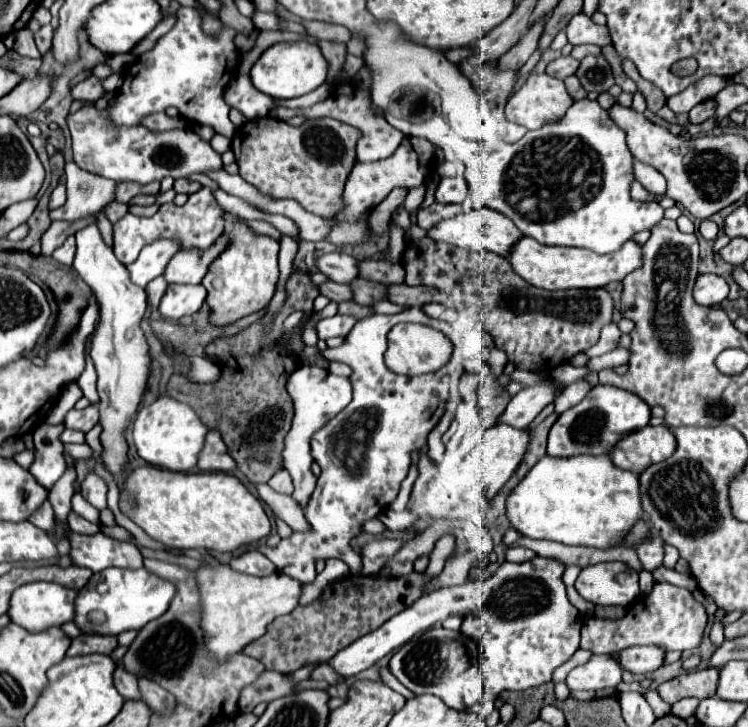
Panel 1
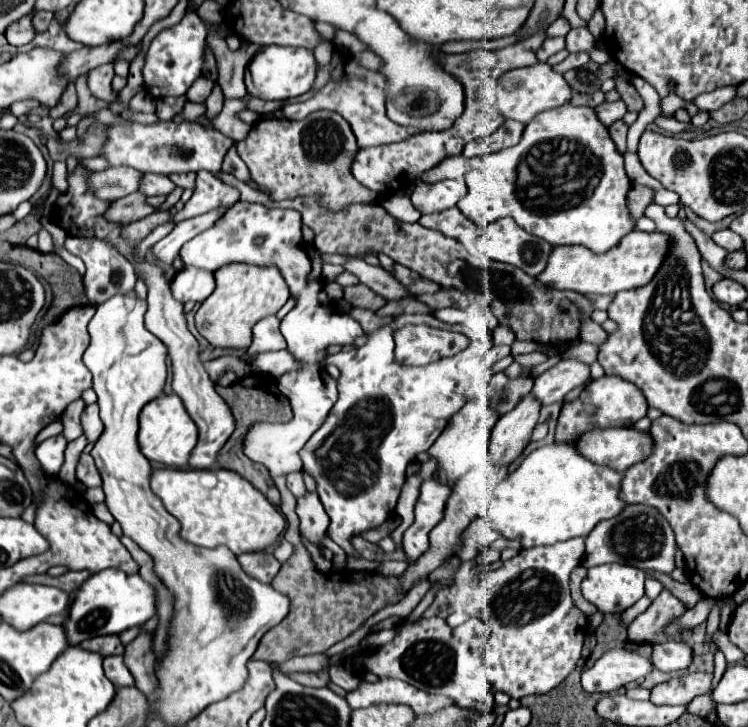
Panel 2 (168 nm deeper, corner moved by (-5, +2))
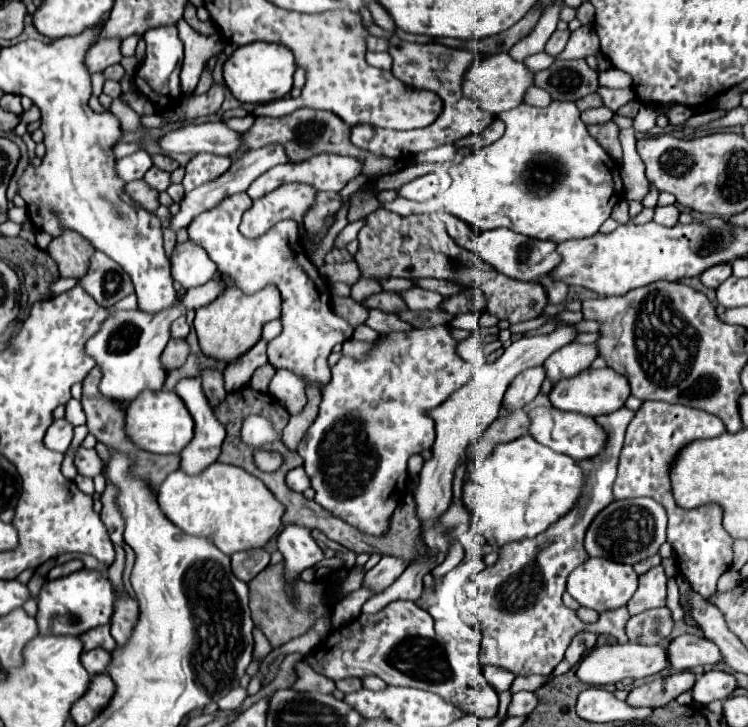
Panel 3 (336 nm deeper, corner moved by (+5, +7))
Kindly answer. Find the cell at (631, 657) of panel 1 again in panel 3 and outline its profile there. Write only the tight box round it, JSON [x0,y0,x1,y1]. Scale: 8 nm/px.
[668,634,724,670]

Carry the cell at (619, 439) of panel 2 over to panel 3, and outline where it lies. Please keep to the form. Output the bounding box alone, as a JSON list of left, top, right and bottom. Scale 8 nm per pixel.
[528,408,606,460]

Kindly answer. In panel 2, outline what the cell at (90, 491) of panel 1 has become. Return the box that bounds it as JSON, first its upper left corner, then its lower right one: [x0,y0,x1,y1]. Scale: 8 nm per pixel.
[76,453,102,487]

